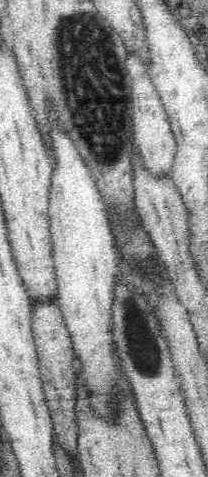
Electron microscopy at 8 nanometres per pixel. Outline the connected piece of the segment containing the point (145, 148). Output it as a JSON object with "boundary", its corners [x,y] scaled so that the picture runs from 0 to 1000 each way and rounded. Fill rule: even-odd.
{"boundary":[[[615,105],[606,138],[630,161],[635,270],[683,344],[721,365],[750,365],[750,369],[817,365],[846,323],[846,289],[817,270],[813,245],[798,243],[769,197],[731,174],[697,130],[683,130],[654,113],[625,113]]]}

